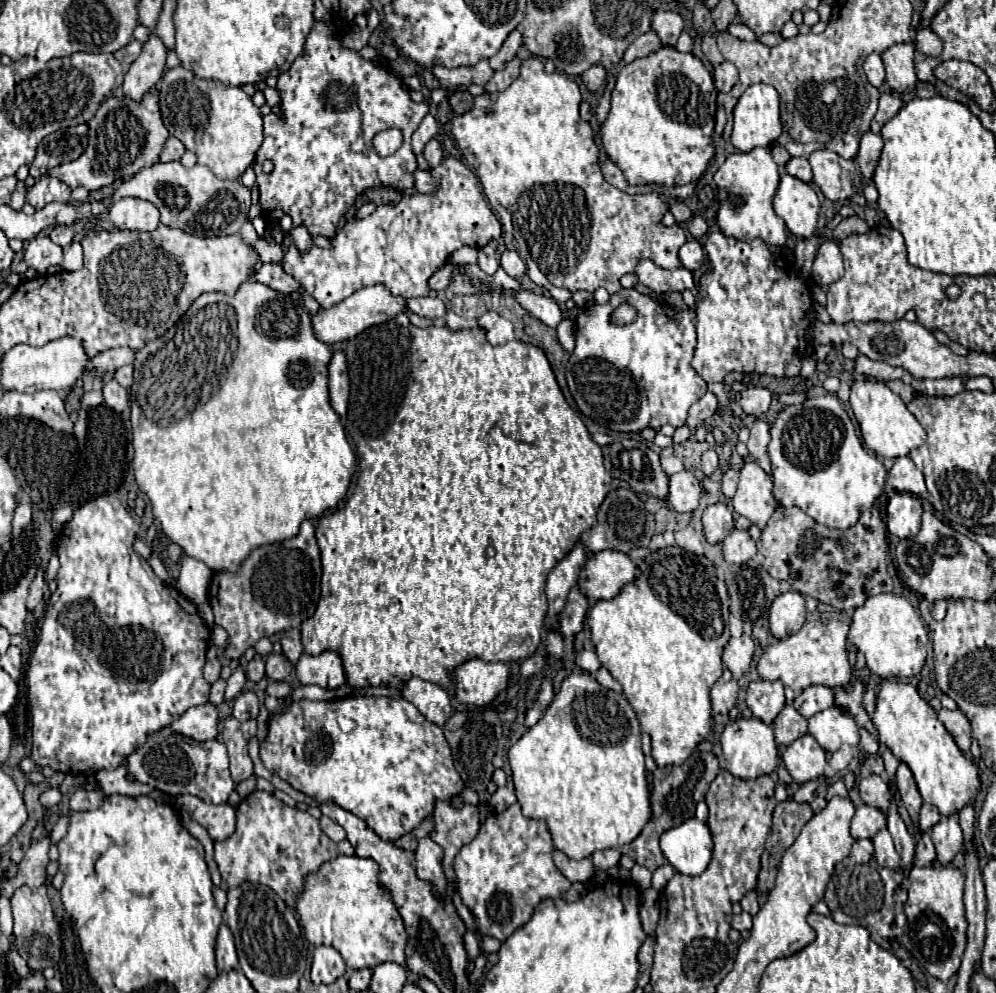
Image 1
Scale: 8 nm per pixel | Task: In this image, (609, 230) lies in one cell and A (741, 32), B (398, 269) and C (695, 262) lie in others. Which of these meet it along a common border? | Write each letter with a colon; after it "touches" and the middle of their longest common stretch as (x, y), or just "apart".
A: apart
B: touches (482, 193)
C: touches (678, 251)

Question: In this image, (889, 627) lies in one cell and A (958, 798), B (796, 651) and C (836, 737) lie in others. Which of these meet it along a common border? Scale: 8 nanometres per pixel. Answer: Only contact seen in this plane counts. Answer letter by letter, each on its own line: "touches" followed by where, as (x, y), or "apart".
A: touches (895, 678)
B: touches (848, 632)
C: apart

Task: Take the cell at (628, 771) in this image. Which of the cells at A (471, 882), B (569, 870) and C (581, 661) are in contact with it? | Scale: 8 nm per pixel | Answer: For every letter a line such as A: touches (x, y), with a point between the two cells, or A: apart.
A: touches (539, 819)
B: touches (569, 856)
C: touches (583, 670)

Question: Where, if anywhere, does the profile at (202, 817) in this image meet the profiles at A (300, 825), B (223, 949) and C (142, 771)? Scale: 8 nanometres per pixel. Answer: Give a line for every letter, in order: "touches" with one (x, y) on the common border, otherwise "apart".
A: touches (234, 828)
B: apart
C: touches (202, 799)

